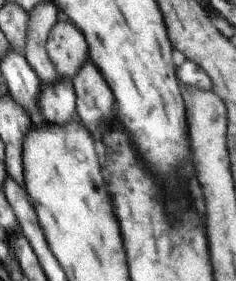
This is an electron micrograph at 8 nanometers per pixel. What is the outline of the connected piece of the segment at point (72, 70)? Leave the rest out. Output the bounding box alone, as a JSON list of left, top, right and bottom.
[44,20,88,80]

